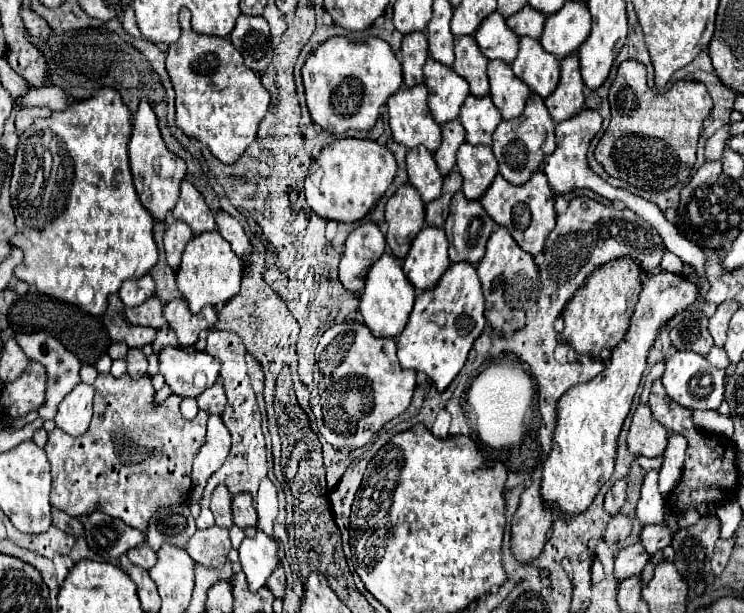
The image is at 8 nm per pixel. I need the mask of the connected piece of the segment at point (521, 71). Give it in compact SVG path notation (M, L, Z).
M530 36L520 38L520 52L512 62L514 74L530 86L532 92L546 98L560 80L560 62L554 54L544 52L542 44Z

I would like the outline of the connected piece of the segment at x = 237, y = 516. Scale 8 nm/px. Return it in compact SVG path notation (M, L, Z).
M236 494L232 502L232 514L234 514L234 524L238 528L250 528L258 524L256 510L252 506L252 496L250 494Z

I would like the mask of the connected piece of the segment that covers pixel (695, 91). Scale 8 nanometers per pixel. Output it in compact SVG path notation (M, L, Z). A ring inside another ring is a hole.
M626 60L618 66L608 102L612 120L594 156L610 176L648 192L668 190L690 180L702 122L712 110L712 100L704 84L680 80L666 94L656 94L646 84L646 66L636 60ZM684 168L688 168L688 174L684 174Z

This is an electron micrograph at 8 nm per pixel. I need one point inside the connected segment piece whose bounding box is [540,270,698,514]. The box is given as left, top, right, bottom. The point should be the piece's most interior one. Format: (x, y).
(589, 417)

